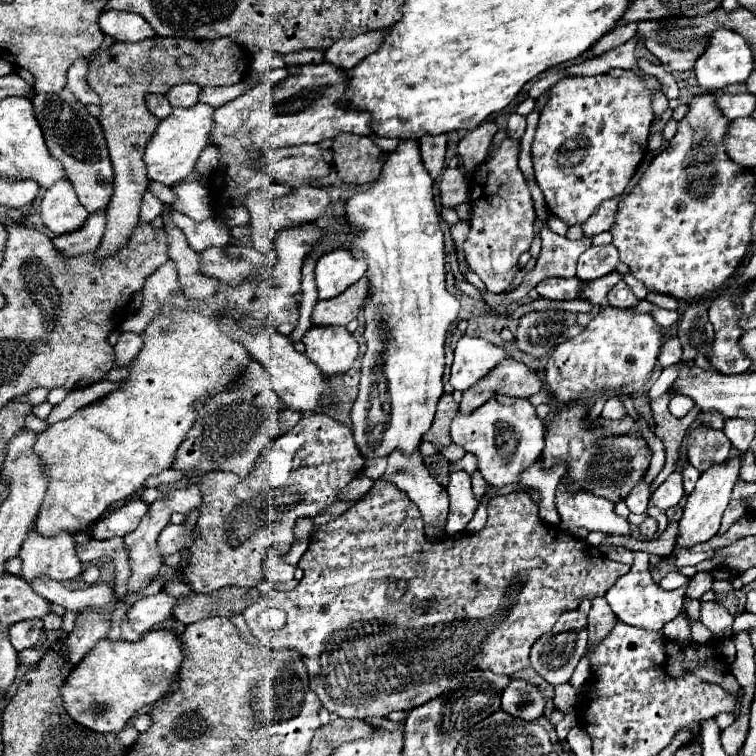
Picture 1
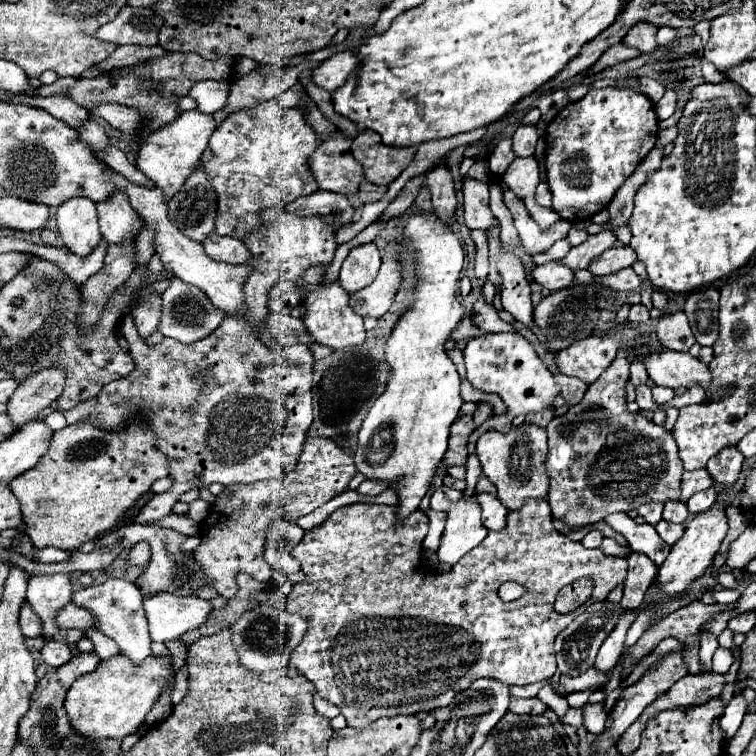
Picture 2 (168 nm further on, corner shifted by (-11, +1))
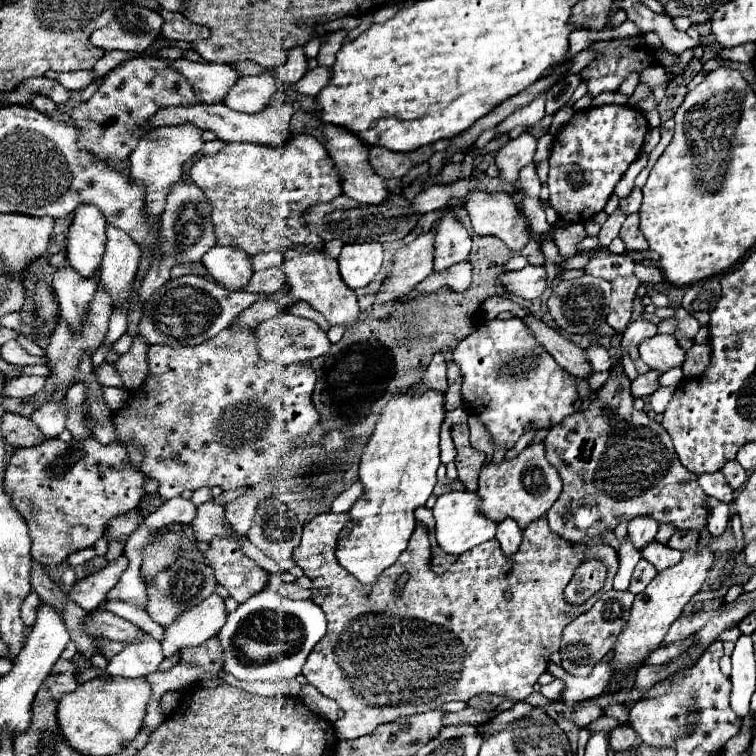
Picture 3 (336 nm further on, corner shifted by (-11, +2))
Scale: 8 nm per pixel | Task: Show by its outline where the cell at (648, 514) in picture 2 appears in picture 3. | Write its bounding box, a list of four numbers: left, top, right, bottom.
[629,518,659,552]

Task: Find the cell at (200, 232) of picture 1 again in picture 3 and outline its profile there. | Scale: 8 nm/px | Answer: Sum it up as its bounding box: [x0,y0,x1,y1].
[201,246,251,290]

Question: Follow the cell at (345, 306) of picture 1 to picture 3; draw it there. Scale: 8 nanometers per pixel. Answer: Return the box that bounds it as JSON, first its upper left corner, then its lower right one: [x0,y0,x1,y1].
[375,232,435,302]

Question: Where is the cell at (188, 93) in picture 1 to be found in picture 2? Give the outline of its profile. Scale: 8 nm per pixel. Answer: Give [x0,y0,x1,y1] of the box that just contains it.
[189,81,229,113]

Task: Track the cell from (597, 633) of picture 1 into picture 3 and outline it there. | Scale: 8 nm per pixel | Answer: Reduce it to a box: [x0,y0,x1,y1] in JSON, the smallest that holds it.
[548,662,611,708]

